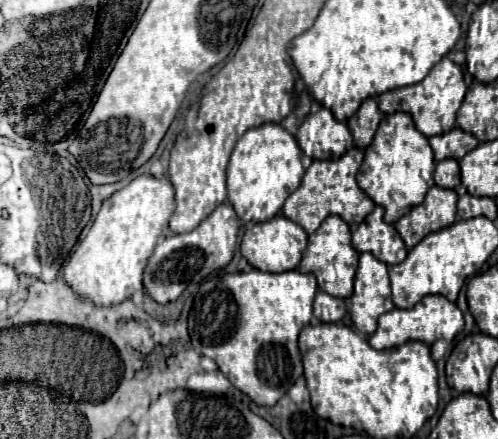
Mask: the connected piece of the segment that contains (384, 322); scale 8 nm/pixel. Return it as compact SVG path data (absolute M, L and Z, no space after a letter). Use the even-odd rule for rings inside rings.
M430 294L430 296L424 296L414 308L408 308L408 310L394 308L394 310L382 314L378 318L376 332L368 336L368 342L376 350L394 348L394 346L400 346L400 344L404 344L408 340L420 340L420 342L432 344L432 342L436 342L440 338L454 340L454 336L462 328L464 328L464 318L462 318L460 308L454 302L450 302L448 298L440 296L440 294Z

